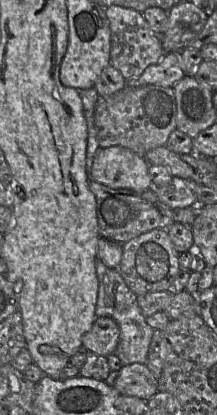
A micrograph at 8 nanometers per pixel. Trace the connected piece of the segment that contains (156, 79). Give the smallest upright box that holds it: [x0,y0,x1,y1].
[126,52,185,87]

